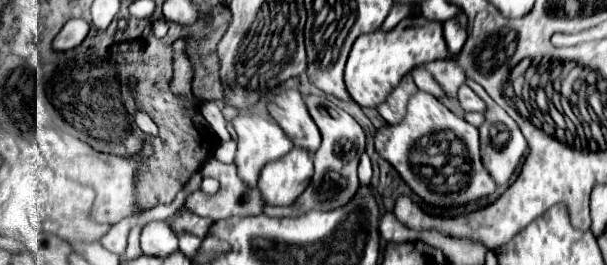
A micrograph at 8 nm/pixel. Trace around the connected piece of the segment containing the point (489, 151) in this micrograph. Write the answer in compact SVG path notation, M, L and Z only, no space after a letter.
M466 79L466 83L470 85L471 89L474 89L486 103L488 103L488 111L486 111L486 121L480 125L480 159L484 163L484 167L488 169L488 173L492 175L492 179L496 181L498 187L506 187L510 177L514 175L520 159L524 157L526 149L528 149L528 143L522 135L522 131L518 129L518 125L508 117L508 113L504 109L500 109L490 97L488 93L484 93L481 85Z

